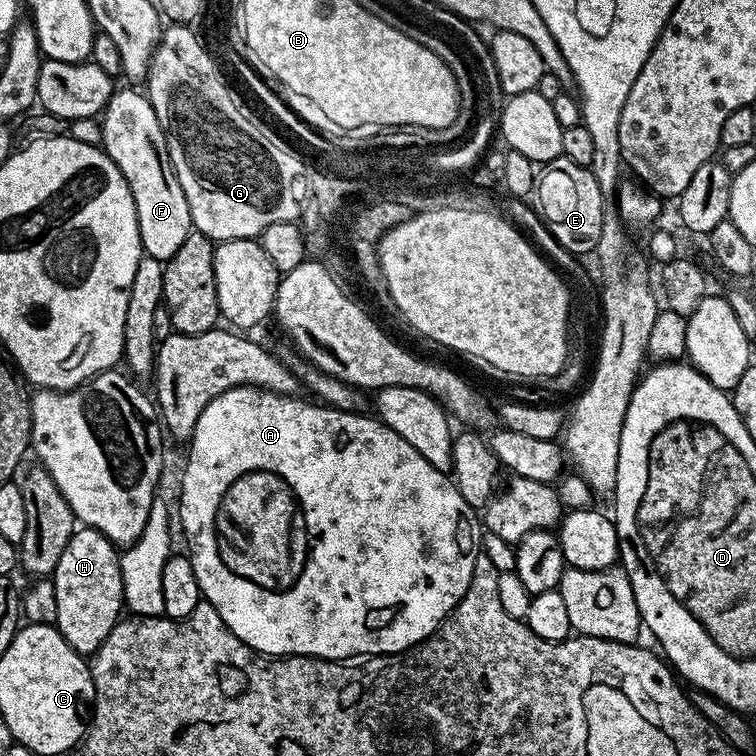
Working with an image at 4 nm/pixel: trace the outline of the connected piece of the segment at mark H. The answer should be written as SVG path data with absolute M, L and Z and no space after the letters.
M79 527L58 558L50 579L58 607L55 627L75 652L91 656L109 637L124 610L124 583L117 547L100 531Z

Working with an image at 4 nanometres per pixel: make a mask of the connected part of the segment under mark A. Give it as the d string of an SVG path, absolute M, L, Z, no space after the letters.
M245 386L218 394L218 398L202 410L187 445L188 461L180 480L180 520L178 516L179 527L180 524L184 527L184 540L188 543L186 555L194 566L200 595L218 610L222 622L226 622L228 629L243 644L273 658L311 656L318 660L348 662L353 658L403 652L427 640L466 594L482 536L477 509L468 505L445 473L430 466L402 434L394 434L394 430L375 415L359 416L356 410L334 408L320 402L307 404L300 399Z

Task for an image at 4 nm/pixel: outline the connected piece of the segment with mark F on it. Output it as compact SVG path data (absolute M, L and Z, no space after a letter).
M124 88L121 92L120 89L113 91L108 106L102 113L102 125L102 147L120 167L120 172L132 191L141 249L147 255L167 262L174 250L186 242L193 226L190 206L186 202L186 194L182 194L182 186L170 162L164 128L158 122L158 114L154 114L154 106L143 91L135 92L132 88Z

